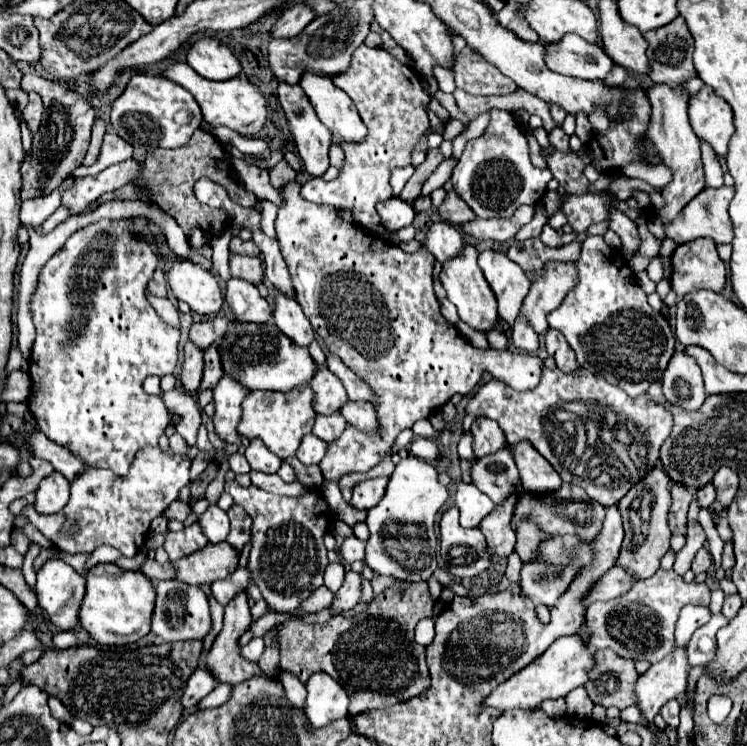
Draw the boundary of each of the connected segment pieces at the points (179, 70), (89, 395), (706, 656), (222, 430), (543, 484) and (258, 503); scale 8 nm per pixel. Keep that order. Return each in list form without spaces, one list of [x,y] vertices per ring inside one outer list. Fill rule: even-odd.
[[[183,62],[173,64],[165,72],[165,76],[171,78],[173,82],[181,84],[185,90],[189,90],[195,96],[195,100],[199,102],[199,106],[203,110],[205,122],[215,124],[215,126],[227,126],[243,136],[255,136],[263,130],[265,120],[267,120],[267,102],[265,102],[261,90],[255,88],[247,76],[237,76],[227,82],[209,82],[209,80],[199,78],[199,74],[195,74],[195,70],[191,70],[191,66],[187,66]]]
[[[99,220],[95,224],[85,226],[83,230],[75,232],[69,240],[67,246],[63,246],[41,270],[39,276],[39,286],[37,292],[33,294],[31,300],[31,310],[33,310],[33,322],[37,326],[37,338],[31,350],[31,360],[29,360],[29,372],[31,372],[31,396],[29,396],[29,410],[37,418],[37,428],[55,444],[69,448],[79,456],[79,460],[89,466],[89,468],[109,468],[115,474],[127,474],[133,456],[139,448],[143,446],[157,446],[159,436],[165,432],[169,424],[169,410],[165,408],[163,400],[159,396],[149,396],[143,392],[143,380],[147,376],[165,376],[171,374],[177,366],[177,344],[179,344],[179,330],[169,326],[159,318],[159,314],[153,310],[153,306],[145,298],[145,286],[149,284],[159,258],[153,254],[151,246],[143,240],[137,240],[135,234],[131,232],[131,220]]]
[[[715,588],[713,596],[711,596],[711,620],[707,624],[703,624],[703,628],[699,628],[693,636],[691,636],[691,646],[687,648],[687,656],[689,656],[689,668],[695,666],[703,666],[707,662],[713,660],[715,650],[717,650],[717,642],[715,642],[715,634],[719,628],[723,628],[727,624],[727,618],[723,618],[721,614],[721,604],[723,604],[723,590]]]
[[[223,376],[213,390],[213,404],[215,404],[215,414],[213,414],[213,426],[215,434],[229,444],[241,444],[237,436],[237,424],[241,418],[241,402],[247,396],[247,388],[243,388],[239,382],[235,382],[229,376]]]
[[[521,442],[513,446],[513,450],[515,450],[515,464],[521,474],[521,484],[529,494],[547,496],[559,490],[563,480],[559,478],[559,474],[555,474],[555,470],[551,470],[549,462],[537,450],[531,448],[529,442]]]
[[[235,480],[225,482],[223,490],[253,520],[249,570],[263,594],[263,600],[277,612],[295,610],[313,590],[323,586],[323,572],[329,562],[323,536],[333,520],[329,506],[319,502],[321,494],[317,490],[307,490],[301,498],[289,498],[269,494],[257,486],[243,488]]]

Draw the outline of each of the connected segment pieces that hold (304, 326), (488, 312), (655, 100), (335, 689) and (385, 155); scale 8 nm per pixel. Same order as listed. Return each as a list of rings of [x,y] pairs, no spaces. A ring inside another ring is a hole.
[[[277,292],[275,296],[275,312],[273,312],[273,320],[275,326],[287,336],[291,338],[297,346],[309,348],[309,344],[315,338],[315,332],[311,328],[311,324],[307,322],[299,302],[283,296],[281,292]]]
[[[467,246],[457,258],[449,260],[443,264],[443,270],[441,270],[441,282],[443,282],[443,288],[447,290],[447,298],[457,306],[457,312],[459,312],[459,318],[471,326],[473,330],[477,332],[483,332],[487,334],[489,330],[493,330],[499,322],[499,316],[497,316],[497,302],[495,302],[495,294],[493,290],[487,286],[487,280],[483,278],[483,272],[481,268],[477,266],[477,250],[473,246]]]
[[[685,82],[675,84],[675,86],[671,86],[671,84],[653,84],[647,90],[647,96],[649,96],[651,106],[653,106],[651,124],[647,128],[647,138],[653,144],[653,148],[657,150],[661,162],[673,170],[673,182],[663,188],[663,198],[667,202],[665,208],[661,208],[661,210],[651,208],[647,212],[655,212],[663,220],[663,224],[667,224],[683,210],[683,206],[687,206],[705,188],[701,148],[699,148],[699,140],[693,134],[689,118],[687,118],[687,100],[689,100],[689,96],[687,96],[687,90],[685,90]]]
[[[315,672],[307,680],[307,700],[305,714],[309,716],[313,728],[323,728],[331,720],[347,718],[349,698],[347,692],[325,672]]]
[[[365,44],[355,50],[351,66],[343,74],[333,76],[333,82],[347,96],[351,96],[353,104],[359,108],[361,120],[365,122],[369,134],[359,144],[343,146],[345,166],[341,168],[341,174],[335,182],[313,178],[311,184],[305,182],[301,186],[301,194],[305,200],[315,204],[331,204],[339,210],[351,210],[359,226],[379,224],[381,220],[375,210],[375,204],[391,198],[391,168],[409,166],[411,150],[429,130],[429,96],[421,88],[421,78],[413,68],[397,62],[383,48],[369,48]]]

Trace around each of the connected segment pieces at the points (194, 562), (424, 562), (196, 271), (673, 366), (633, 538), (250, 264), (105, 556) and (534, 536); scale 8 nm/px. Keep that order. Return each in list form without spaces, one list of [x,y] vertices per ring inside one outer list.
[[[221,542],[207,544],[203,550],[197,550],[195,554],[181,558],[179,562],[173,562],[173,566],[177,572],[173,580],[191,586],[203,586],[227,578],[231,572],[235,572],[239,558],[235,548],[231,548],[227,542]]]
[[[415,456],[401,460],[387,482],[383,500],[367,512],[369,540],[365,548],[365,564],[381,576],[419,582],[437,570],[437,514],[449,500],[447,486],[439,484],[437,470]]]
[[[191,260],[175,262],[171,272],[167,274],[169,286],[177,300],[187,302],[189,308],[197,314],[217,314],[223,306],[223,294],[215,276],[193,264]]]
[[[679,348],[675,358],[671,358],[661,382],[665,398],[683,410],[699,410],[707,398],[699,364],[695,358],[687,356],[683,348]]]
[[[657,466],[641,482],[637,482],[619,502],[619,512],[623,516],[625,526],[625,540],[617,558],[617,566],[627,570],[635,580],[651,578],[659,568],[661,556],[669,552],[669,538],[671,538],[671,530],[667,526],[667,512],[671,506],[669,484],[671,480]]]
[[[231,254],[229,262],[231,262],[231,274],[235,278],[243,278],[243,280],[255,284],[255,286],[263,282],[263,264],[261,264],[259,258]]]
[[[105,545],[99,546],[87,560],[85,572],[99,563],[113,563],[120,557],[122,557],[122,554],[117,549]]]
[[[523,520],[517,526],[517,546],[515,546],[515,552],[519,554],[521,562],[535,560],[539,542],[545,542],[549,538],[551,538],[551,534],[543,534],[543,530],[539,530],[539,526],[535,526],[535,522]]]

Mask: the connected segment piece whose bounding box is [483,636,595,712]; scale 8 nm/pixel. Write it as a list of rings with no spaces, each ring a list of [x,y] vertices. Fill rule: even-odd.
[[[563,636],[563,638],[555,640],[553,646],[547,648],[539,658],[535,658],[535,662],[531,662],[519,674],[513,674],[503,684],[499,684],[487,696],[483,706],[491,706],[491,708],[497,708],[501,712],[511,710],[511,708],[521,708],[521,710],[533,712],[541,706],[543,700],[563,698],[573,688],[583,686],[587,682],[587,676],[589,676],[593,664],[595,664],[593,656],[589,654],[587,646],[583,646],[583,642],[577,636]]]

